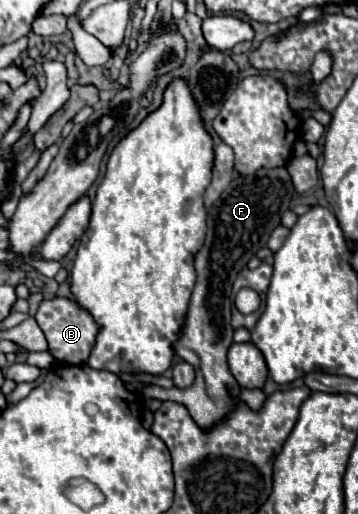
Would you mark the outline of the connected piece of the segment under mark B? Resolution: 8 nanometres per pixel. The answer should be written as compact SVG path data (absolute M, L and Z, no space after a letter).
M53 298L45 300L39 304L39 310L35 312L35 320L41 326L47 342L49 342L49 352L63 364L85 364L93 344L95 344L95 334L97 334L97 324L89 316L89 312L81 310L73 300L65 298Z

